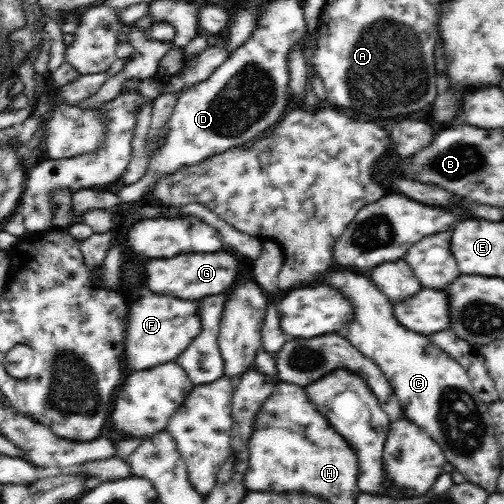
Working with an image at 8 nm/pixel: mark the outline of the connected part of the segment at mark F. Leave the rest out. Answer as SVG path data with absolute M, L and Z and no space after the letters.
M151 294L130 302L127 318L123 366L127 372L150 370L172 362L186 350L201 329L197 301L182 300L171 295Z

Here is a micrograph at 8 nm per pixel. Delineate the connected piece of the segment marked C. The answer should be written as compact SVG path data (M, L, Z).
M332 268L314 284L332 285L344 292L354 303L354 320L347 326L345 338L350 341L366 358L379 366L382 374L390 383L391 389L400 402L405 416L423 429L445 454L446 463L469 482L489 495L498 492L498 479L503 464L502 445L497 440L495 427L489 414L489 406L481 401L466 369L450 355L438 348L426 335L404 327L394 313L394 305L387 301L386 295L379 291L368 275L352 273L348 270Z

